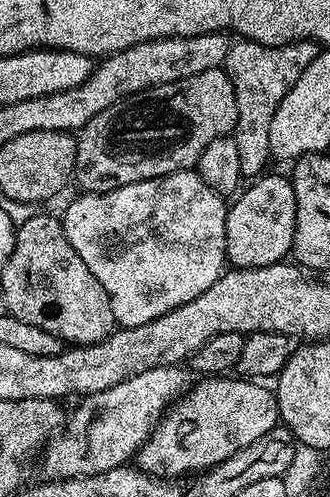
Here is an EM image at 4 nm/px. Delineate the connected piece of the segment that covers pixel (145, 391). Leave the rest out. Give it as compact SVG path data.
M158 365L140 375L132 375L124 383L116 383L116 387L108 387L108 391L83 396L74 414L71 417L69 414L64 428L50 438L41 454L45 476L50 479L87 477L123 468L129 462L126 460L129 457L131 460L150 437L172 402L191 388L189 376L185 368Z

